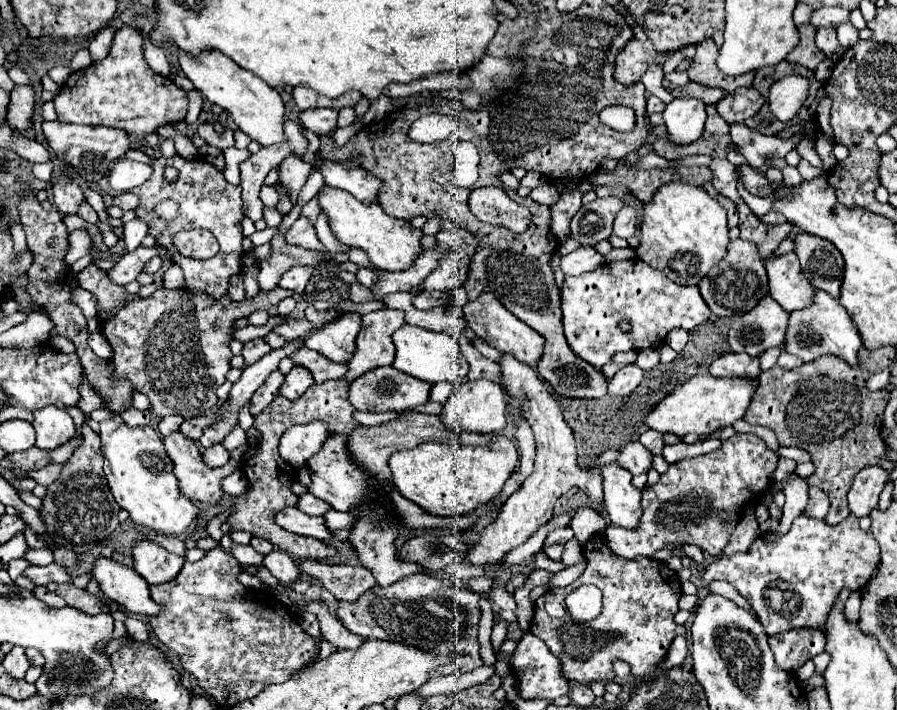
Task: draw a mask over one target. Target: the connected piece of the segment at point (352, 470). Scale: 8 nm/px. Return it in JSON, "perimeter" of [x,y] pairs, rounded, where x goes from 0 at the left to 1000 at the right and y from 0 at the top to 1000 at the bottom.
{"perimeter":[[[367,610],[362,624],[358,627],[358,632],[342,649],[342,658],[347,661],[344,692],[351,700],[365,706],[376,720],[389,720],[394,711],[400,711],[400,708],[416,700],[416,694],[414,694],[416,680],[411,677],[411,669],[391,649],[389,635],[387,635],[387,615],[385,613]]]}

